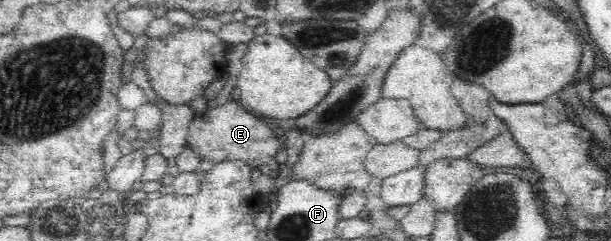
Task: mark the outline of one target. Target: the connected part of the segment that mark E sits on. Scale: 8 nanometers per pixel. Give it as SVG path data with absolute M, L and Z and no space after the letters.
M235 96L221 106L206 109L202 114L195 115L189 123L187 147L191 148L202 160L221 163L227 160L241 160L251 169L260 165L274 165L275 156L279 151L279 138L265 122L255 118Z

